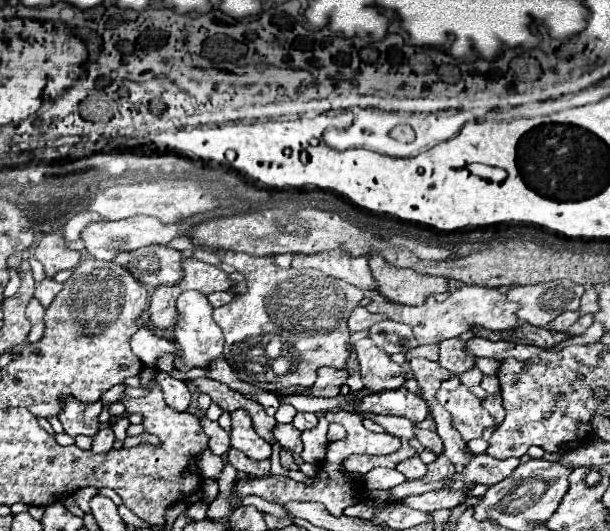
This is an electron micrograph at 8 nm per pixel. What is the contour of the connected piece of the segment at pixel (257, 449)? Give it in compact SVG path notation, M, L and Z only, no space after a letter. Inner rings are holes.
M234 410L230 416L232 416L232 434L230 434L232 448L242 450L252 460L268 460L272 448L266 440L262 440L256 434L250 414L246 410Z

